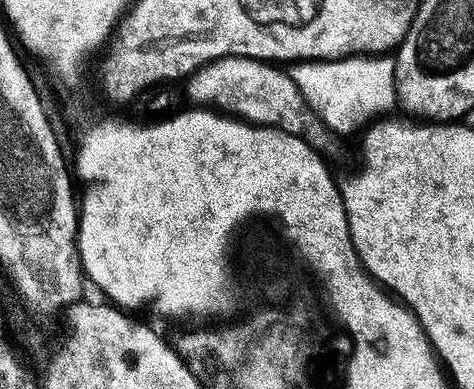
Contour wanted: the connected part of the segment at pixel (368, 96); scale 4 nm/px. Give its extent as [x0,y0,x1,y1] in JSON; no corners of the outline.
[290,55,394,135]

